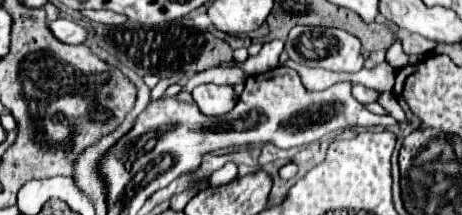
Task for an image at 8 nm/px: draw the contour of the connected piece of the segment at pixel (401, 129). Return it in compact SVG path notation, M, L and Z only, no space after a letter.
M402 101L402 108L407 116L409 118L410 122L401 123L398 122L397 124L390 127L390 131L394 132L397 135L397 142L396 146L394 148L392 157L391 157L391 174L393 179L393 161L395 161L395 149L397 149L397 165L398 164L398 156L399 156L399 150L402 147L403 139L410 133L412 133L419 125L419 120L413 113L411 113L411 110L409 109L408 105L405 103L405 101Z

